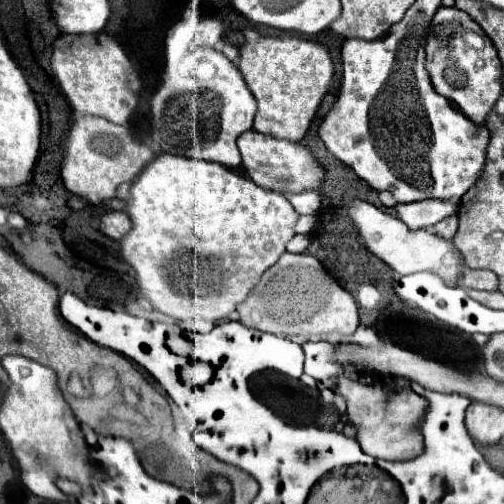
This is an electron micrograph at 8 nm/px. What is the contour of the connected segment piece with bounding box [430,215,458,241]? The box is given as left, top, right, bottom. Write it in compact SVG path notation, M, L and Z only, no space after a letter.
M452 215L452 217L448 217L448 219L440 221L440 223L436 223L434 227L430 227L432 233L436 233L438 237L448 239L448 241L456 235L456 229L458 229L458 217L456 217L456 215Z

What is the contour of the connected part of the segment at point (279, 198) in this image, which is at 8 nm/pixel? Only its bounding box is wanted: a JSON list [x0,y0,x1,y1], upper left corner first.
[120,153,298,321]

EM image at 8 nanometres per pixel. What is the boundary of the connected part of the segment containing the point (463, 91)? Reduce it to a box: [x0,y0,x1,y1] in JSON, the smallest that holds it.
[426,7,502,125]

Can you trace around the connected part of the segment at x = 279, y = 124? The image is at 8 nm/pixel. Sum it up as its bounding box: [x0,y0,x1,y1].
[238,37,334,143]

